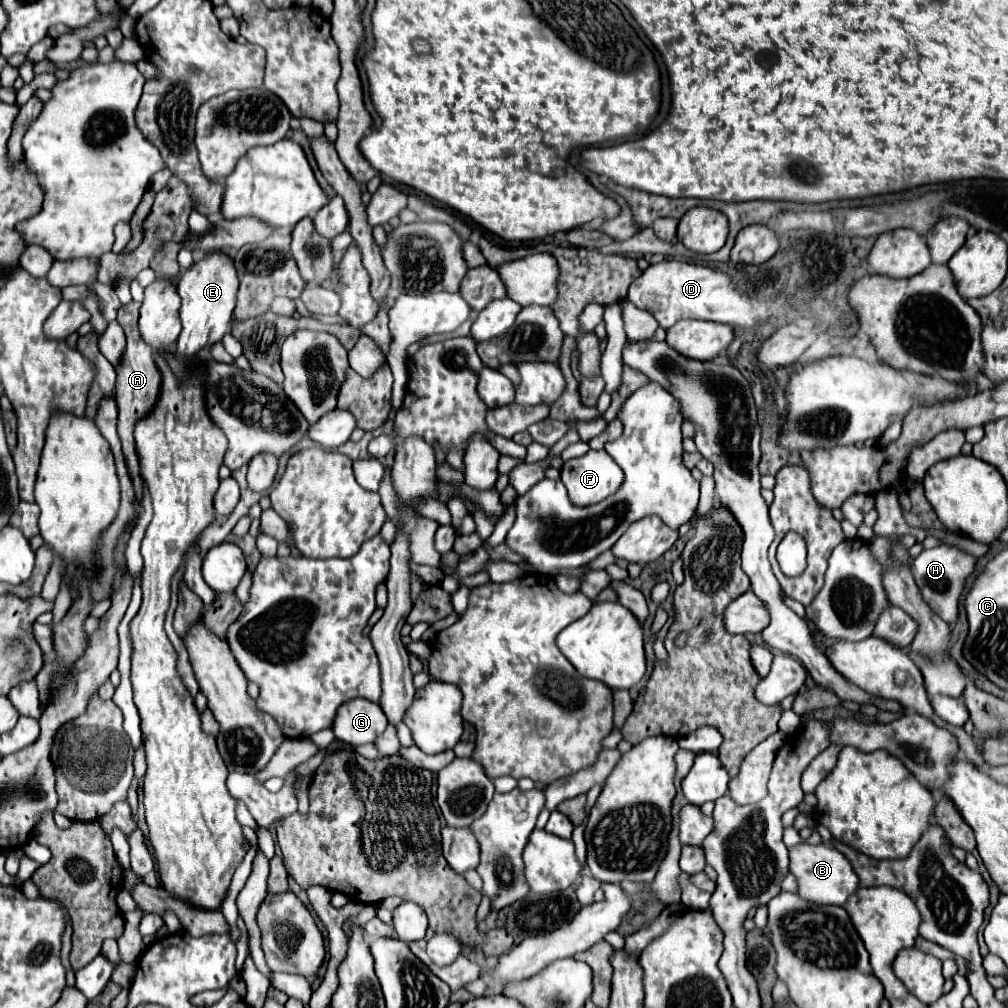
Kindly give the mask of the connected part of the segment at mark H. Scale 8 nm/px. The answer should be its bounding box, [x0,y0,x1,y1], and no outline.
[913,545,975,623]

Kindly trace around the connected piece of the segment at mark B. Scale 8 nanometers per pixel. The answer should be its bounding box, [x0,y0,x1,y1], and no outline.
[789,843,859,905]

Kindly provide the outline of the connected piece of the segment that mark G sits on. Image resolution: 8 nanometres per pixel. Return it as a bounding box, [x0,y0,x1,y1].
[333,699,387,745]

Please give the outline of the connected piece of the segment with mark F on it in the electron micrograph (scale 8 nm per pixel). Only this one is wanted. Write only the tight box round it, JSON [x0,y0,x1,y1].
[561,449,623,507]

